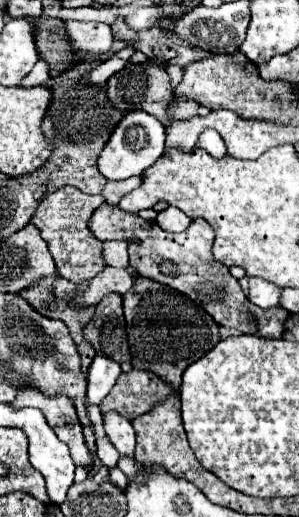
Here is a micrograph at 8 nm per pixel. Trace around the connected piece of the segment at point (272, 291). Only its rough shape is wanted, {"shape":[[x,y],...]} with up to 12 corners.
{"shape":[[248,277],[248,299],[262,309],[278,305],[282,287]]}

